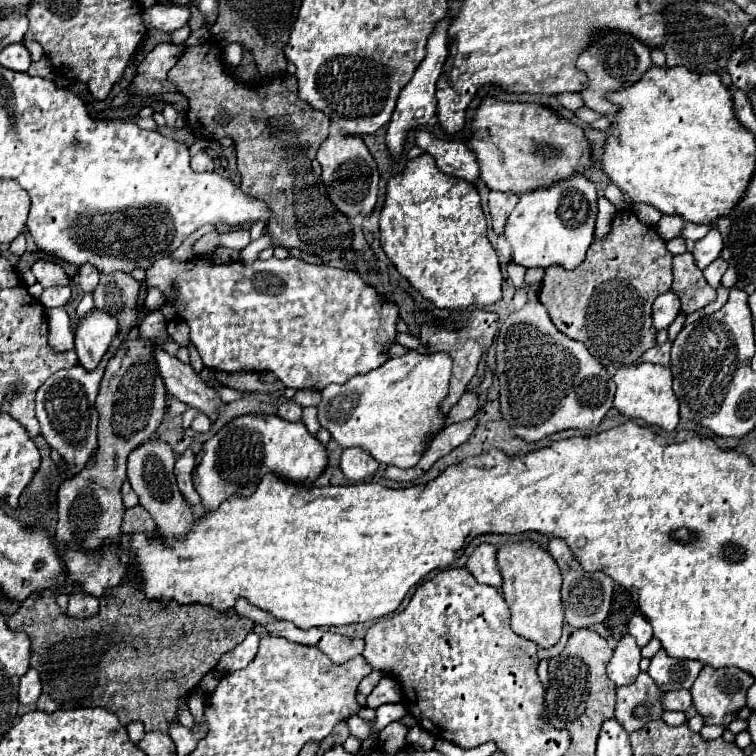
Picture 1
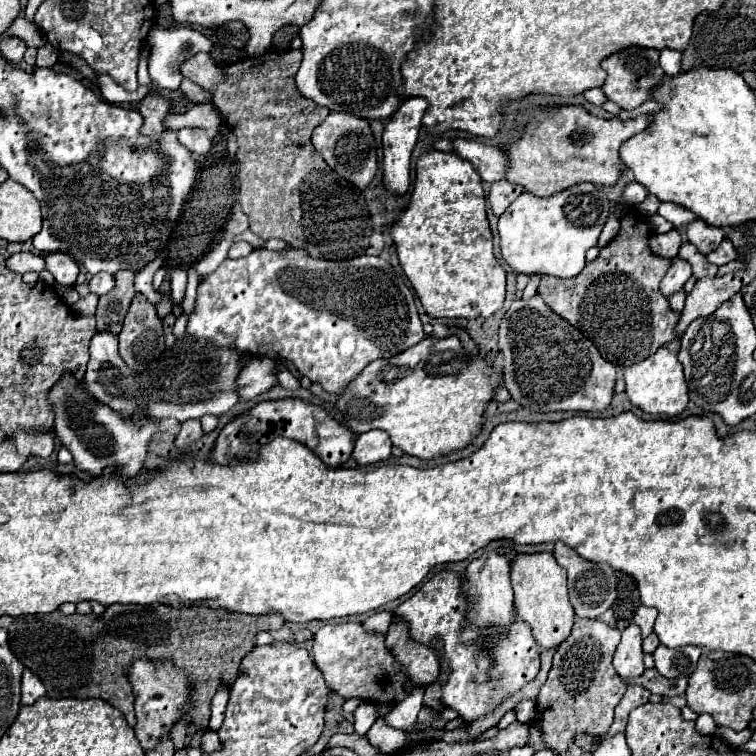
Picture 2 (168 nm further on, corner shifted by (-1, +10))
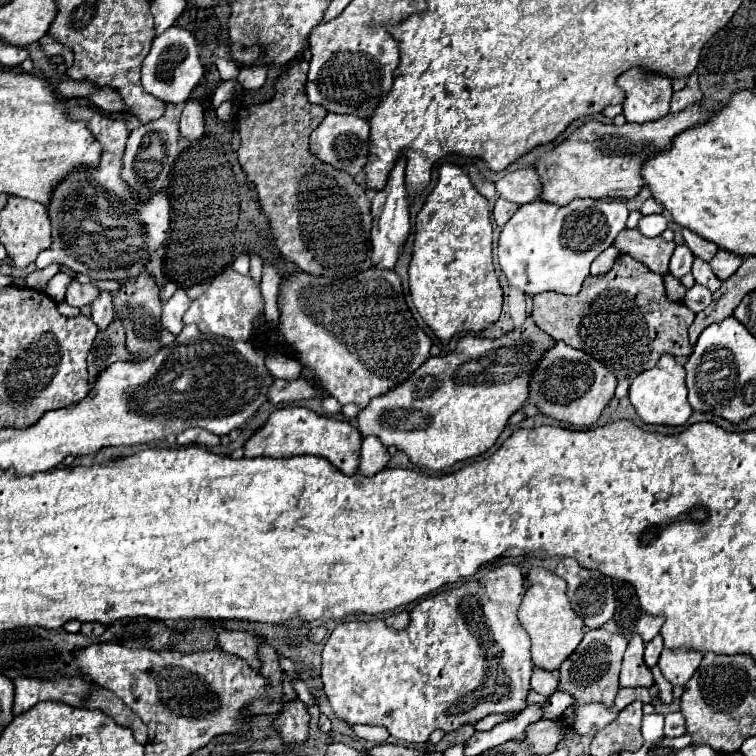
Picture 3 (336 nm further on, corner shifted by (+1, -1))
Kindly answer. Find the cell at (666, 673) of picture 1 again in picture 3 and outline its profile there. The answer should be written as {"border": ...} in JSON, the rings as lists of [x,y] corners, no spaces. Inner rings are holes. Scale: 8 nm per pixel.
{"border":[[[664,648],[660,654],[658,666],[660,666],[664,678],[672,686],[684,686],[690,680],[692,672],[696,672],[696,668],[700,666],[700,660],[702,660],[702,654],[696,650]]]}

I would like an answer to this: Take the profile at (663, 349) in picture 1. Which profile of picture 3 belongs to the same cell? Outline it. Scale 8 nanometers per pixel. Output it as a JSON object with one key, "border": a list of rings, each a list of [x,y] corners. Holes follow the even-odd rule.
{"border":[[[694,284],[692,288],[688,288],[686,296],[684,296],[684,304],[692,310],[692,312],[700,312],[704,310],[708,304],[712,302],[712,292],[700,284]]]}

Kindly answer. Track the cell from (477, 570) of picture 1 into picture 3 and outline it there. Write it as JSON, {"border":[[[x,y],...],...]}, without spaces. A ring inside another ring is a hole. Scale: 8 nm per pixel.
{"border":[[[504,564],[504,566],[490,570],[478,582],[466,582],[458,590],[454,590],[454,586],[452,586],[448,590],[438,592],[436,596],[430,596],[430,598],[418,602],[410,610],[410,624],[404,630],[394,630],[394,628],[386,626],[384,620],[370,620],[370,622],[352,620],[352,622],[338,624],[336,630],[330,634],[330,638],[324,646],[324,652],[322,652],[322,682],[324,682],[324,692],[328,696],[328,702],[334,710],[334,714],[350,726],[376,724],[376,726],[384,726],[398,740],[422,744],[428,740],[428,736],[434,730],[444,730],[448,734],[448,732],[458,730],[464,724],[476,724],[478,720],[482,720],[488,714],[512,714],[512,712],[524,710],[528,706],[526,698],[530,692],[530,678],[532,678],[532,668],[534,668],[534,664],[530,660],[530,638],[518,620],[518,608],[520,608],[524,594],[526,594],[526,584],[524,584],[524,574],[522,574],[520,566]]]}

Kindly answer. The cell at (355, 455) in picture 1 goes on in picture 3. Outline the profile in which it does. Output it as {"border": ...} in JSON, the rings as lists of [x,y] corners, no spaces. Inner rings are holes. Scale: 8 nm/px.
{"border":[[[366,436],[362,440],[362,460],[358,472],[362,472],[364,476],[374,476],[380,470],[384,470],[388,462],[390,462],[390,454],[386,446],[376,436]]]}

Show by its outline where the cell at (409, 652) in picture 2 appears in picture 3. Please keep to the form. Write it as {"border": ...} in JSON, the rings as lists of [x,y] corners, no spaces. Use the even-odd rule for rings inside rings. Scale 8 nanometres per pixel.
{"border":[[[402,610],[402,612],[396,612],[396,614],[390,614],[386,620],[384,620],[390,628],[396,628],[396,630],[402,630],[402,628],[406,628],[408,626],[408,612],[406,610]]]}

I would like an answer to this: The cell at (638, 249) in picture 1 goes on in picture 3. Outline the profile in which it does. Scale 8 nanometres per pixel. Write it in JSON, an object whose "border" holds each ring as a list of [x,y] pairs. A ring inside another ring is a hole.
{"border":[[[620,254],[608,274],[588,276],[576,296],[542,292],[534,298],[532,312],[532,318],[544,332],[590,354],[608,366],[618,380],[632,378],[656,366],[662,354],[690,356],[688,328],[694,316],[682,302],[668,300],[660,274],[654,274],[628,254]]]}

